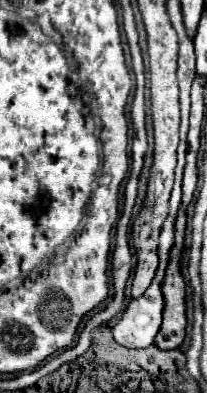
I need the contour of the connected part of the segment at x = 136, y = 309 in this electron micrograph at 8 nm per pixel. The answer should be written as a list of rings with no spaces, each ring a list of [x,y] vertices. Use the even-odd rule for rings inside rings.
[[[165,218],[163,222],[163,228],[161,228],[161,236],[159,236],[159,250],[165,252],[165,256],[159,256],[159,268],[157,268],[157,274],[153,278],[153,282],[149,284],[149,290],[145,290],[145,294],[141,298],[131,298],[127,308],[123,310],[119,322],[111,328],[113,332],[113,338],[117,344],[125,346],[125,348],[147,348],[153,344],[153,338],[155,334],[159,332],[159,326],[161,326],[161,312],[163,312],[163,294],[161,294],[161,280],[165,276],[165,268],[167,268],[167,262],[169,262],[169,248],[173,246],[173,224],[169,222],[169,218]]]

